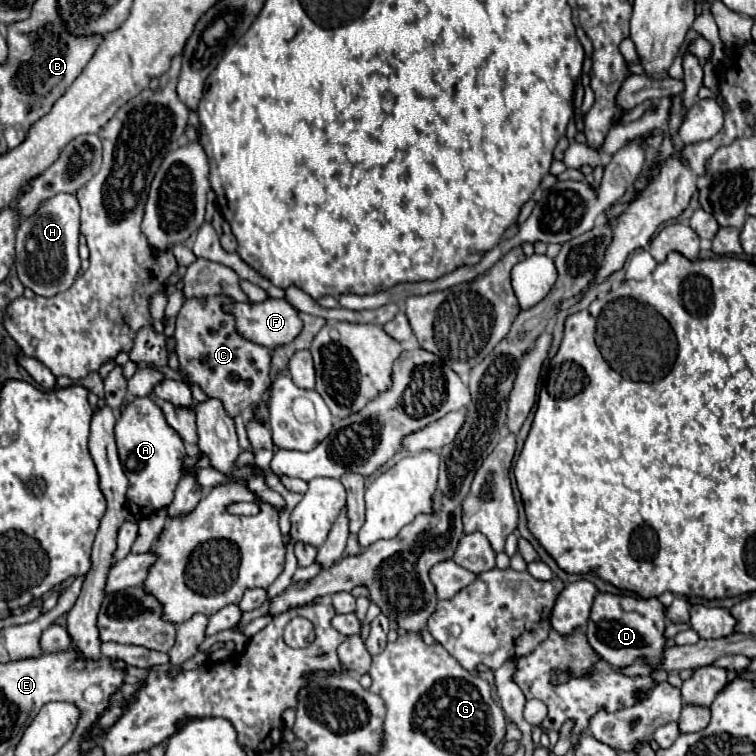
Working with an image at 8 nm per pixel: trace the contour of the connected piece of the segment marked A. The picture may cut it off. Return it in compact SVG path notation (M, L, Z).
M150 396L134 398L116 422L116 444L124 474L130 480L126 500L130 510L144 518L146 510L160 510L166 508L172 498L178 480L182 478L182 460L184 460L184 442L172 430L160 410L160 406L150 400Z

